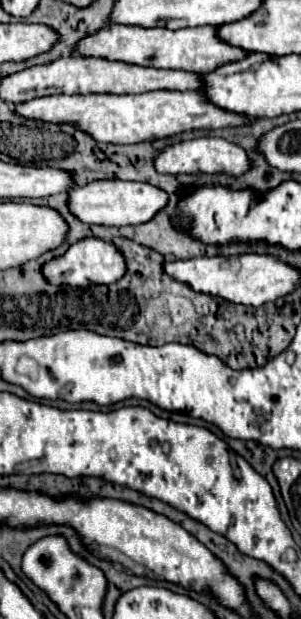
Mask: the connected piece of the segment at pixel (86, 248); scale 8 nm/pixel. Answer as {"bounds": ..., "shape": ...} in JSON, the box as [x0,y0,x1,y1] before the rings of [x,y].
{"bounds":[41,239,125,287],"shape":[[[81,239],[73,243],[63,255],[43,263],[41,273],[45,281],[51,285],[73,285],[73,287],[87,287],[87,285],[99,285],[99,283],[107,285],[123,277],[125,263],[121,253],[111,243],[101,239]]]}

